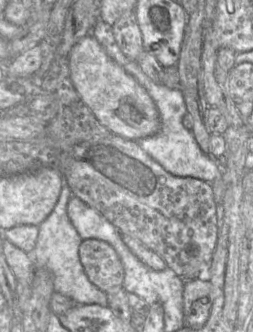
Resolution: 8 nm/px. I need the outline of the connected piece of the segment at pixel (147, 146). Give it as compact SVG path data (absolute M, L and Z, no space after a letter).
M98 19L91 34L104 48L106 53L147 91L154 101L160 118L159 131L137 141L142 150L163 166L166 171L176 177L193 177L211 184L219 175L219 165L214 156L206 155L199 147L192 131L183 126L183 116L188 112L180 90L180 79L177 66L165 67L161 83L150 79L136 61L128 59L119 48L112 32L112 26Z

